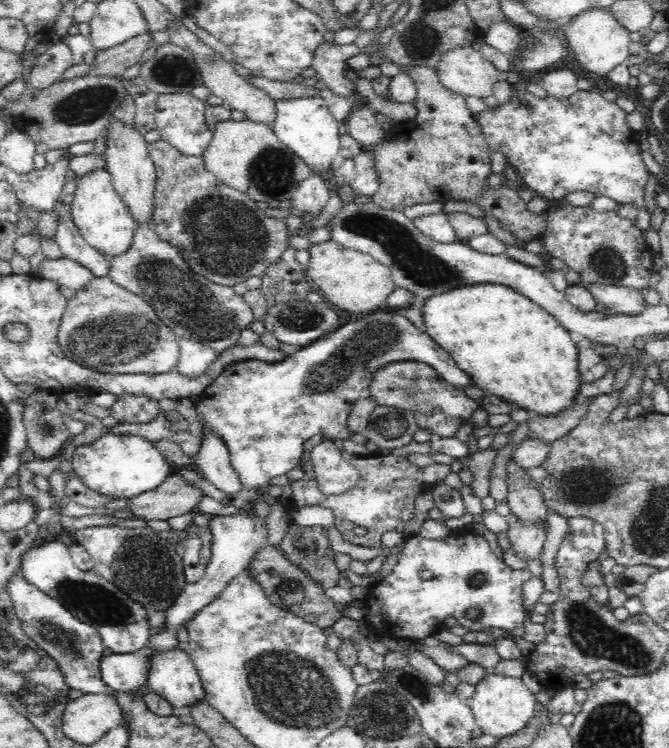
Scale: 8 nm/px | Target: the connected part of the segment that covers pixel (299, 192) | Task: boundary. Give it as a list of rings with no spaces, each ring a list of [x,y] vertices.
[[[311,174],[298,183],[292,195],[292,205],[299,211],[317,216],[330,198],[330,189],[322,176]]]

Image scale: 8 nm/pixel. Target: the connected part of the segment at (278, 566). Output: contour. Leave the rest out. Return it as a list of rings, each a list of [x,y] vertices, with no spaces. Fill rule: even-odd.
[[[267,544],[262,547],[250,560],[248,570],[250,570],[250,577],[260,583],[272,604],[294,613],[295,616],[301,616],[302,620],[311,622],[318,628],[331,627],[342,617],[341,609],[326,596],[325,588],[305,574],[301,568],[292,564],[278,546]]]

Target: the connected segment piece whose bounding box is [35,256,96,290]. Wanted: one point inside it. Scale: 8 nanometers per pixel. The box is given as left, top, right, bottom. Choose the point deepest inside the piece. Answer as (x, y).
(67, 273)

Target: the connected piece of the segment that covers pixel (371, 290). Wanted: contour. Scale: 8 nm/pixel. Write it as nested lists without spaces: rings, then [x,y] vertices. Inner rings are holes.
[[[334,239],[326,240],[326,242],[320,242],[320,244],[316,245],[312,244],[308,248],[308,252],[310,260],[305,272],[314,290],[320,292],[324,300],[338,310],[354,312],[357,316],[376,311],[397,287],[394,284],[391,270],[385,264],[378,262],[371,254],[364,254],[358,252],[358,250],[342,246]]]

